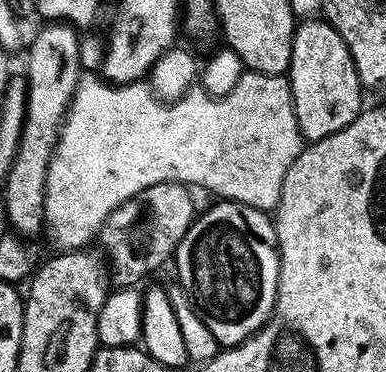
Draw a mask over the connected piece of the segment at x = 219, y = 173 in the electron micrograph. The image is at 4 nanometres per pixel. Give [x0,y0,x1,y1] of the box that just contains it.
[43,72,305,252]

